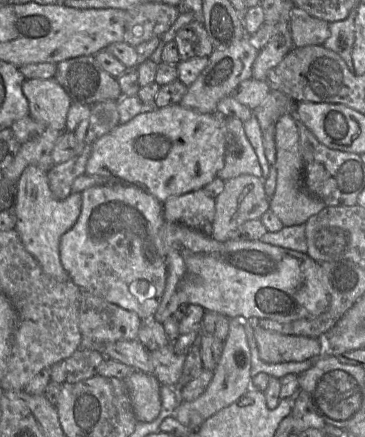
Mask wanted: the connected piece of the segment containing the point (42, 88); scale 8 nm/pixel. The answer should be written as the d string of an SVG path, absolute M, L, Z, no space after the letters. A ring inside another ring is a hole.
M26 79L22 90L29 102L29 115L46 128L66 130L72 100L54 79Z

